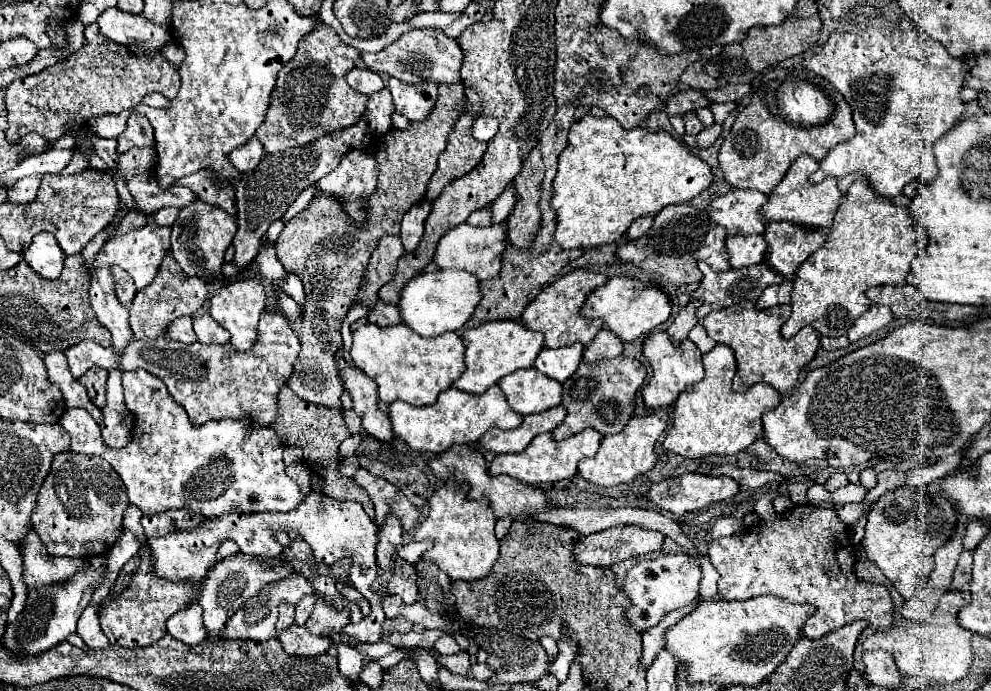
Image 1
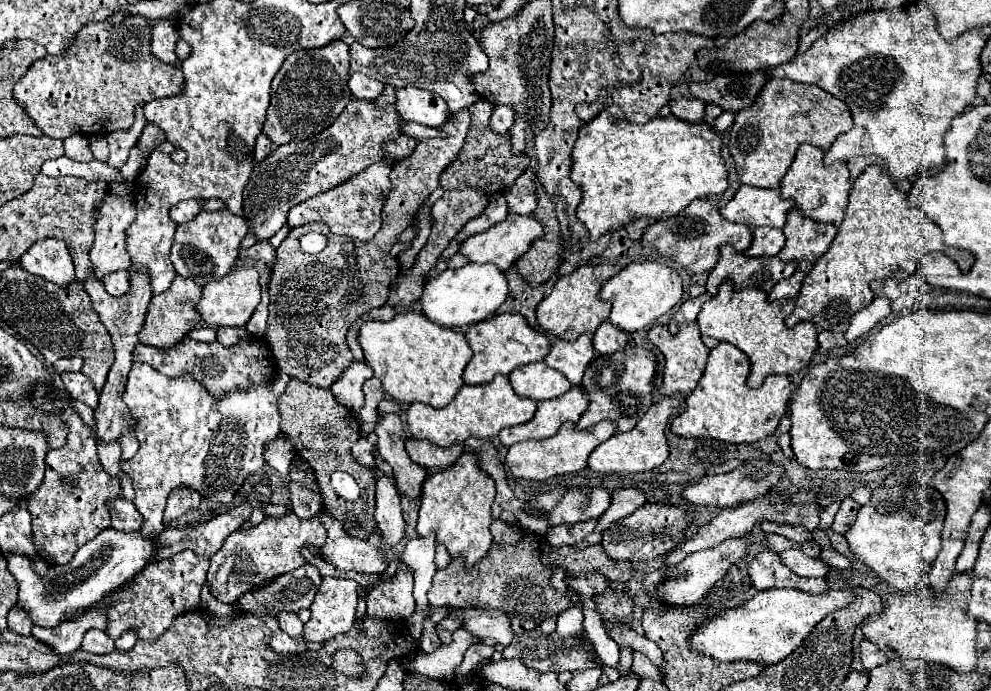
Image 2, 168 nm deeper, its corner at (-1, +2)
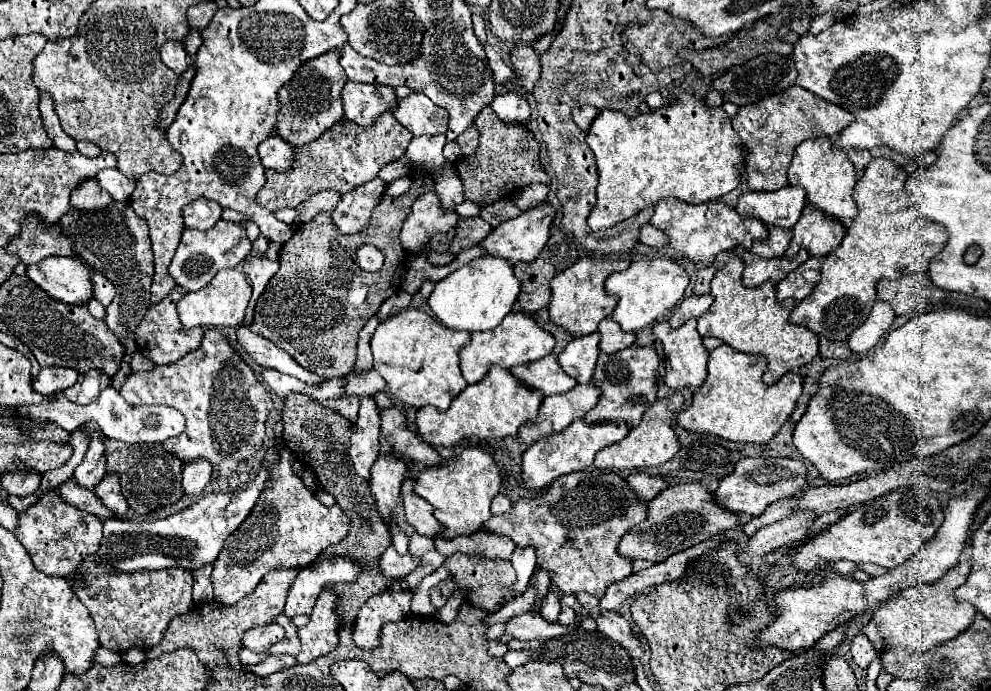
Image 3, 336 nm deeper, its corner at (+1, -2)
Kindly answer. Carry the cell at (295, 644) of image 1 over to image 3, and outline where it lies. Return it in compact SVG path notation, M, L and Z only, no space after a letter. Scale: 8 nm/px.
M266 624L252 628L244 634L244 646L256 652L260 658L268 658L268 648L284 638L284 630L278 624Z

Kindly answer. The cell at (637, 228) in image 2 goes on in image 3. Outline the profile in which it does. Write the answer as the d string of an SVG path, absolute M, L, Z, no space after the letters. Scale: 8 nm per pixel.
M644 224L640 228L640 242L646 246L666 246L666 238L664 234L660 234L660 230L656 230L652 224Z

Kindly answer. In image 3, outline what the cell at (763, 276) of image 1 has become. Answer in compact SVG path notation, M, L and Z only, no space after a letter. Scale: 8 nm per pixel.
M734 248L732 252L736 256L740 256L742 262L744 262L742 284L746 288L754 288L754 286L758 286L766 280L770 280L772 284L778 284L784 276L788 276L790 272L794 272L800 264L803 264L809 255L807 250L802 249L792 259L780 256L780 258L762 260L762 258L756 258L750 250L744 250L744 248Z

